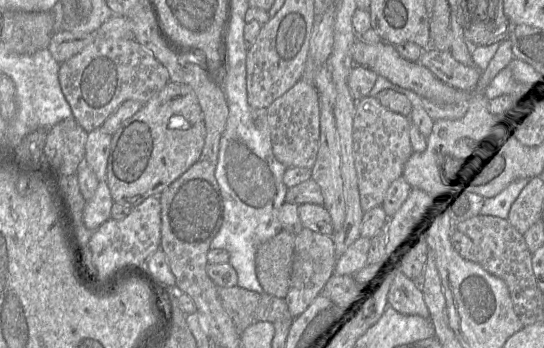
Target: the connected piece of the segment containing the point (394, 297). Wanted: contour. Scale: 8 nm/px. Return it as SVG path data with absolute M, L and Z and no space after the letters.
M397 276L390 285L388 304L403 315L418 315L428 319L430 317L419 284L407 282L400 276Z

